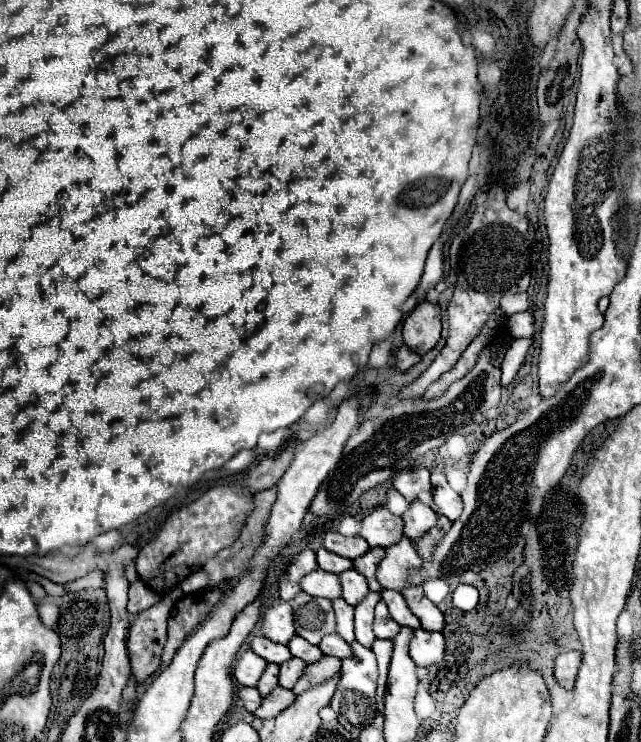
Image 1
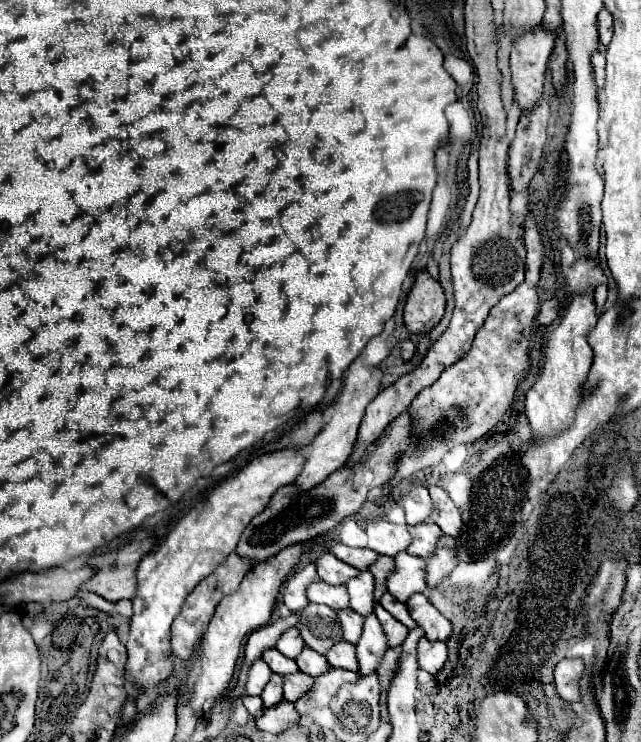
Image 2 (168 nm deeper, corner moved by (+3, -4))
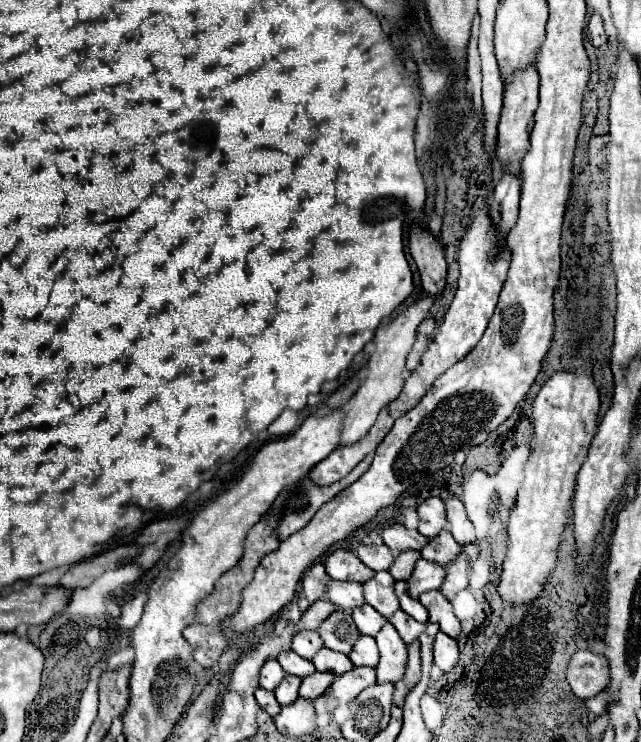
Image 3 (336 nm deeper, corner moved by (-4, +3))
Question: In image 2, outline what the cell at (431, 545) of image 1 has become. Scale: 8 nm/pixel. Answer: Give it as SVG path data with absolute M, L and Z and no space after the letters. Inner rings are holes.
M443 535L439 541L437 541L437 551L433 553L433 557L427 559L427 583L437 583L441 581L443 575L447 575L453 567L455 567L455 559L453 557L447 557L453 549L449 547L455 539L449 539L447 535Z

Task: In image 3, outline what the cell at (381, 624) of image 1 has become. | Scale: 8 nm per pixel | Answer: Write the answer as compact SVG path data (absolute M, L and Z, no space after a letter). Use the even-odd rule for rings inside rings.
M402 610L394 612L394 614L388 618L388 622L398 630L398 634L402 636L402 640L404 640L406 644L414 642L414 640L424 632L424 628L426 628L426 624L420 624L420 622L412 620L412 618L410 618L406 612L402 612Z

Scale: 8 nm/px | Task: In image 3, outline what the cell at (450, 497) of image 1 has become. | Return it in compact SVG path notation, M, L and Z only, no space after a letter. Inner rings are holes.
M448 498L448 500L444 500L444 504L446 504L446 512L448 512L448 526L446 528L450 530L450 534L456 538L456 542L460 546L472 544L476 540L476 536L474 536L474 526L466 516L464 504L456 498Z

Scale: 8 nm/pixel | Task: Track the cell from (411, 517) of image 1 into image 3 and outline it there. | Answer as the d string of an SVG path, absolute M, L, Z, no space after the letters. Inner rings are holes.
M442 530L436 538L432 538L422 550L424 560L436 562L440 566L452 564L452 560L456 560L458 554L460 554L460 544L456 544L456 540L452 540L452 534L446 530Z

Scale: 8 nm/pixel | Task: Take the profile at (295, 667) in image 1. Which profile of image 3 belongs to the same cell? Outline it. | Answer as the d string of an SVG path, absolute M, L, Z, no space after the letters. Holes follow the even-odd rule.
M316 672L308 678L302 680L302 686L300 686L300 698L308 698L308 700L314 700L316 696L320 696L322 692L328 690L328 686L332 684L336 676L330 674L330 672Z

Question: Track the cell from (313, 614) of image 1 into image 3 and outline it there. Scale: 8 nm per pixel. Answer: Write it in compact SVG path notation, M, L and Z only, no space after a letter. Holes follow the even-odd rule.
M338 610L330 618L326 618L324 624L318 628L318 634L324 640L326 648L342 654L350 654L354 642L360 636L352 616L344 610Z

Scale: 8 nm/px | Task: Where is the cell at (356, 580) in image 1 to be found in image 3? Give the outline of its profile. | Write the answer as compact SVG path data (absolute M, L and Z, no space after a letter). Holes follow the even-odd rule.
M378 572L372 580L364 584L366 602L386 618L390 618L392 612L400 608L396 594L394 594L394 582L396 580L392 580L390 572Z

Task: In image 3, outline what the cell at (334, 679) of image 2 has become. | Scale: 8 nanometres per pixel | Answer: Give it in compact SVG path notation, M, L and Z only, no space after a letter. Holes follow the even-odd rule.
M354 668L342 676L336 676L334 684L324 692L324 696L314 700L314 708L318 714L332 712L340 704L352 702L364 688L376 684L376 670L374 668Z

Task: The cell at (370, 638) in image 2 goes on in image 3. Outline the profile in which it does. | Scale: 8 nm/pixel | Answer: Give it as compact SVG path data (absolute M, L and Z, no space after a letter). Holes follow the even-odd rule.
M390 622L378 632L376 642L380 648L380 664L376 668L378 682L396 684L404 676L404 668L406 668L406 660L408 660L406 644Z

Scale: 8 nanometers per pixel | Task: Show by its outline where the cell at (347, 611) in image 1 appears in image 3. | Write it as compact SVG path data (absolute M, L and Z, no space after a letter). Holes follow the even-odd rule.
M364 604L364 606L358 606L352 610L352 618L358 626L358 630L362 634L368 634L368 636L376 636L376 632L380 632L380 628L388 622L384 616L380 616L370 604Z

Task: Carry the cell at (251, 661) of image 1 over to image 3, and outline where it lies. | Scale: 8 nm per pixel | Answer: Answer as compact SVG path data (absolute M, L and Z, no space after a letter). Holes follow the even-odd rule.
M268 660L260 672L260 688L276 690L278 684L284 680L284 676L286 672L280 668L280 664L276 664L276 660Z

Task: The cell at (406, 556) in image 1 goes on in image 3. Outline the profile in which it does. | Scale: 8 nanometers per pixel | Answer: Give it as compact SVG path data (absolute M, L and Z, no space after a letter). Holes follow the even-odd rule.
M420 558L408 580L408 594L412 598L418 598L420 594L424 594L428 590L438 590L442 586L442 582L444 582L444 568Z

